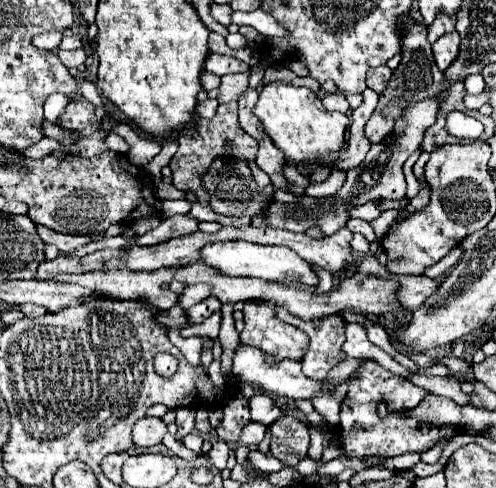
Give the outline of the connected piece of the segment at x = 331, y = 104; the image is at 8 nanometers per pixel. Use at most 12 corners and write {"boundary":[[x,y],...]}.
{"boundary":[[337,94],[323,95],[321,101],[329,111],[346,114],[346,98]]}

